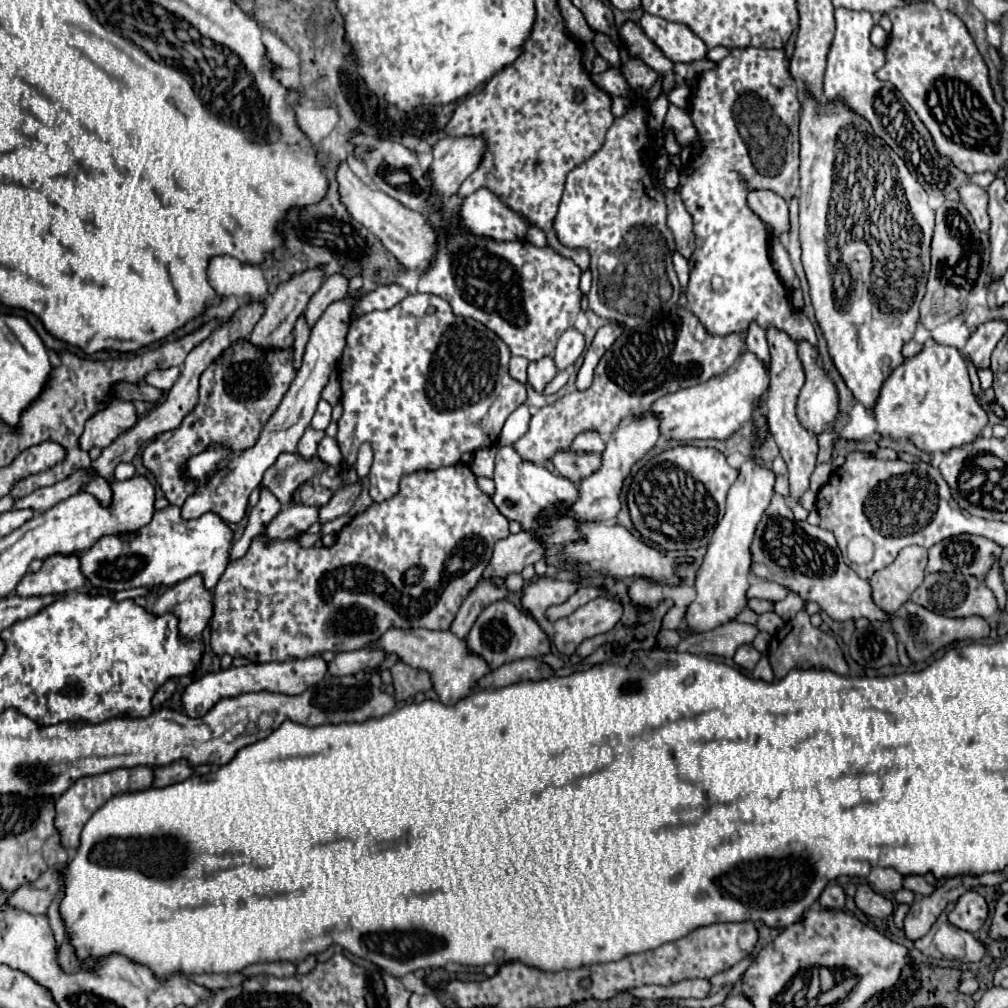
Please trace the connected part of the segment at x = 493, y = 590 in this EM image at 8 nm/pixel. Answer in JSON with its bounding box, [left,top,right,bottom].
[450,579,506,639]

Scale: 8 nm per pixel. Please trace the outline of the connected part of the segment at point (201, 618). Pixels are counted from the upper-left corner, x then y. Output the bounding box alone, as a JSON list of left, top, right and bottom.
[152,575,214,639]

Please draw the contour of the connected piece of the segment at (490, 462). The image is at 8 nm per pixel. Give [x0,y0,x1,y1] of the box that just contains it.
[468,445,496,477]

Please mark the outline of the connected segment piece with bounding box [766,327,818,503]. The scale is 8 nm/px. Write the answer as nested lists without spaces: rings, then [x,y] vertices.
[[[776,327],[766,329],[768,335],[768,347],[772,355],[770,363],[770,389],[766,393],[766,405],[768,405],[768,427],[772,423],[772,437],[776,445],[780,447],[780,453],[788,465],[788,477],[790,477],[790,493],[788,497],[792,501],[800,501],[804,491],[808,489],[808,479],[816,467],[816,455],[818,455],[818,443],[812,433],[808,433],[798,417],[796,417],[796,399],[804,385],[804,369],[796,355],[796,343],[790,339],[790,335],[784,335],[784,331],[776,331]]]

